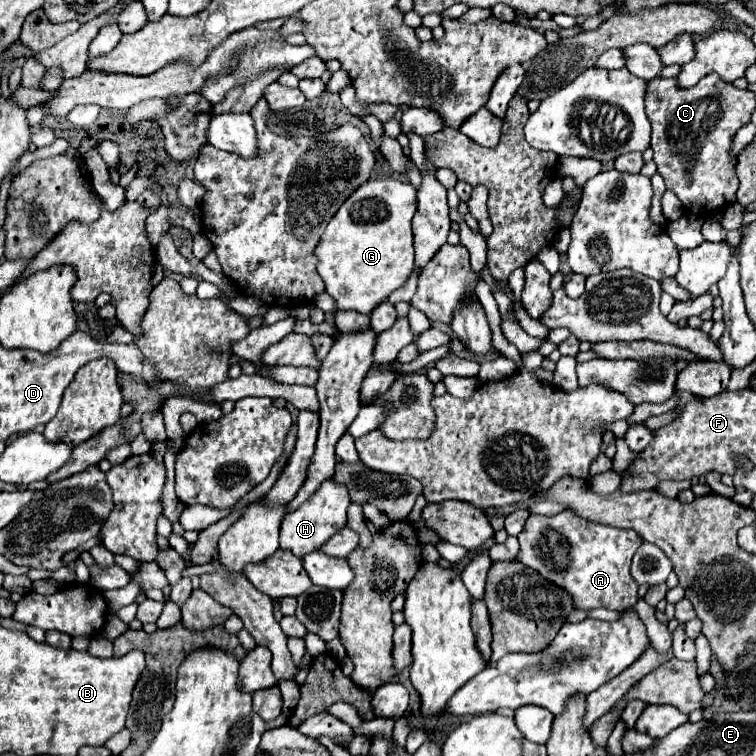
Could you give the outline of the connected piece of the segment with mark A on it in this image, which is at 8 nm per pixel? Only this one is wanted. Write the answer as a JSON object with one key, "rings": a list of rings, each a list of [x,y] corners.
{"rings":[[[530,515],[518,539],[520,563],[572,593],[576,609],[606,607],[626,611],[638,601],[638,587],[630,577],[630,561],[642,545],[636,533],[588,523],[584,519],[562,519],[562,515],[548,519],[534,519],[534,515]]]}

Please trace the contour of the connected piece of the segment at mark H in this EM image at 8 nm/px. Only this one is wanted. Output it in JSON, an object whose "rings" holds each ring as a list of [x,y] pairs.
{"rings":[[[326,479],[308,501],[304,501],[298,509],[284,515],[282,527],[280,527],[280,547],[290,549],[294,555],[304,557],[306,553],[316,551],[326,539],[330,539],[336,531],[340,531],[346,525],[346,509],[350,505],[348,489],[334,479]]]}

